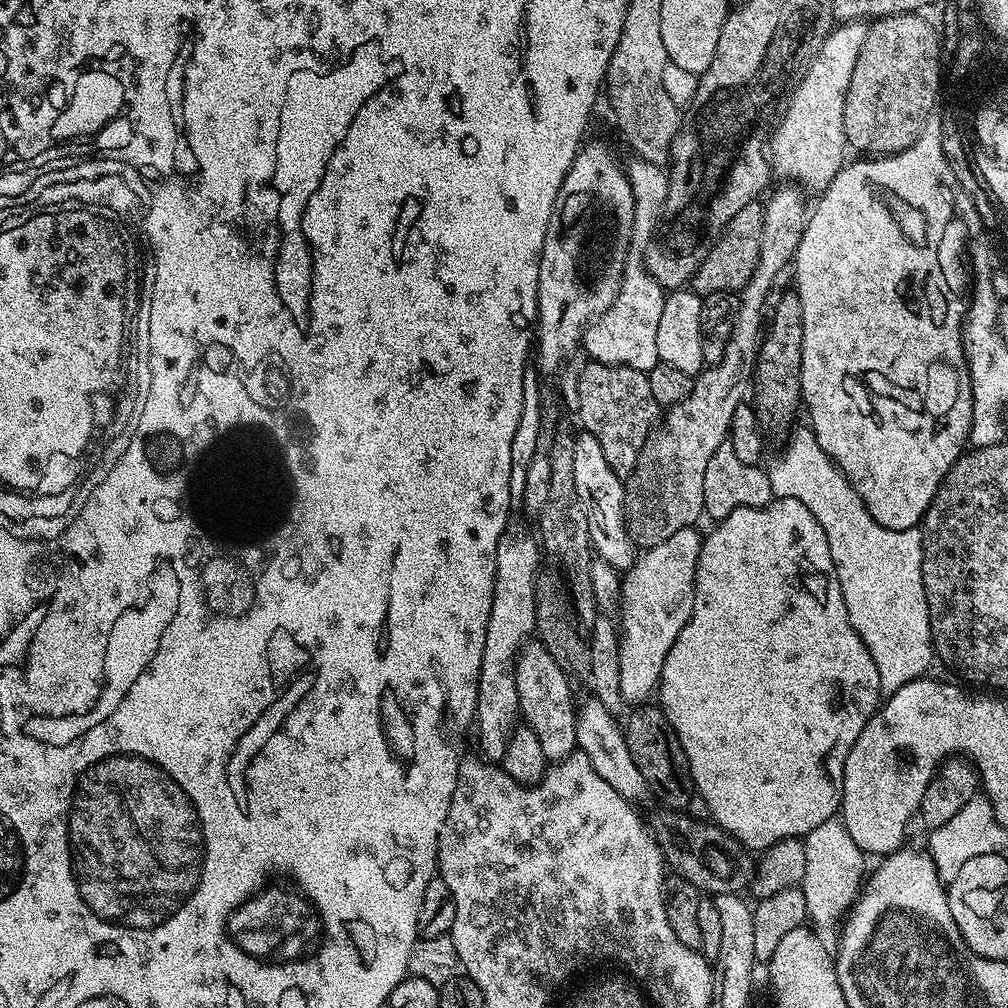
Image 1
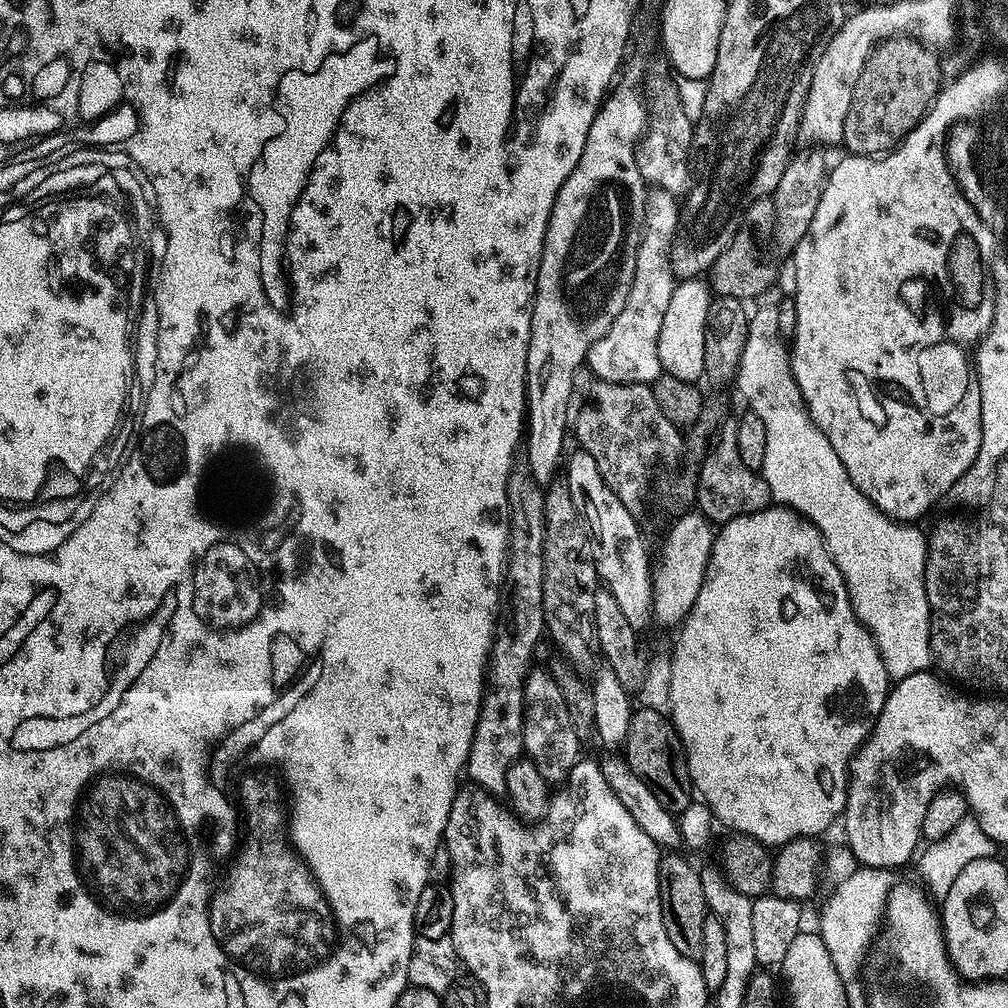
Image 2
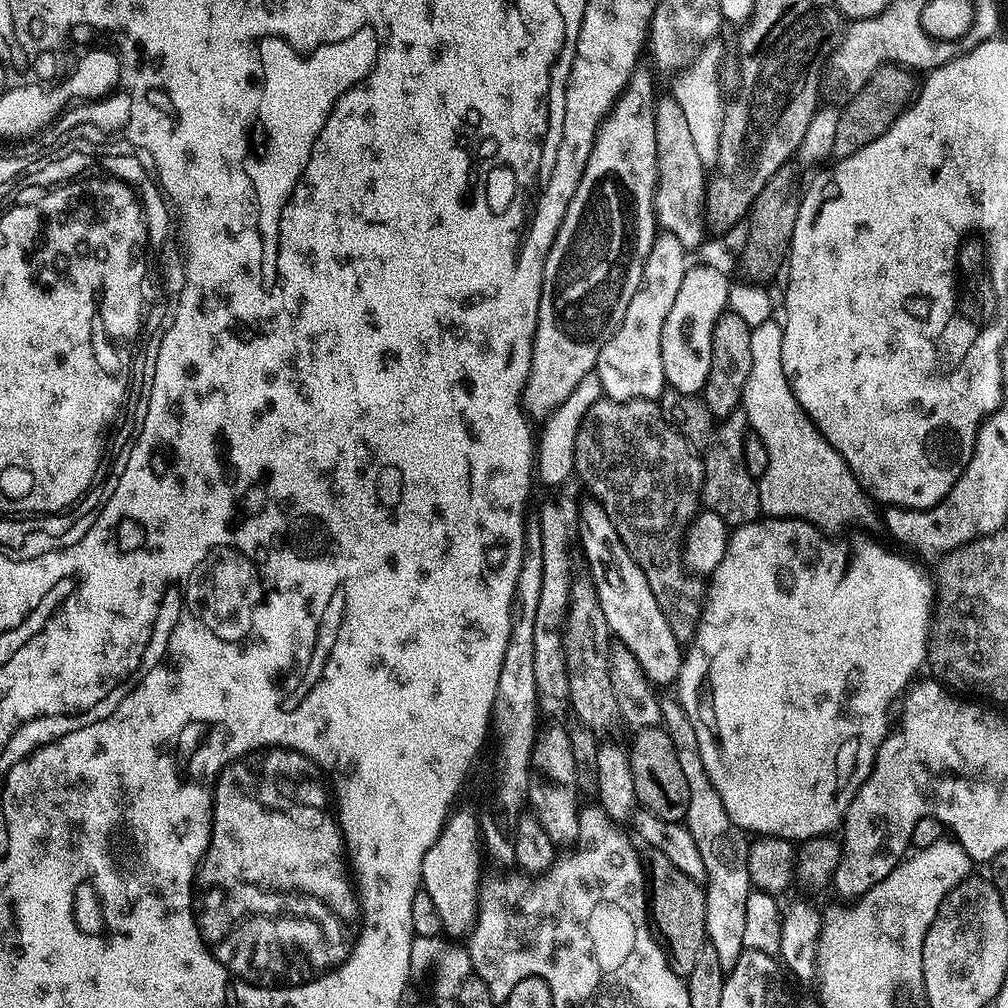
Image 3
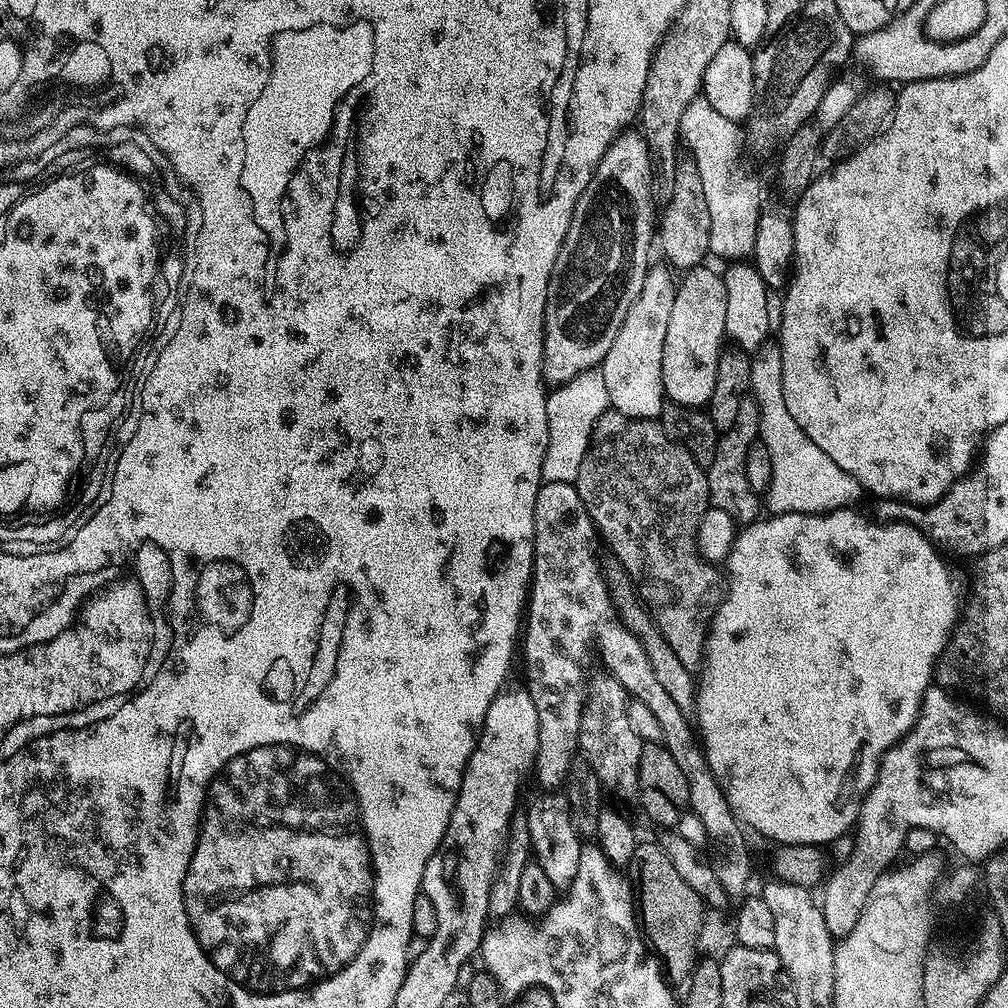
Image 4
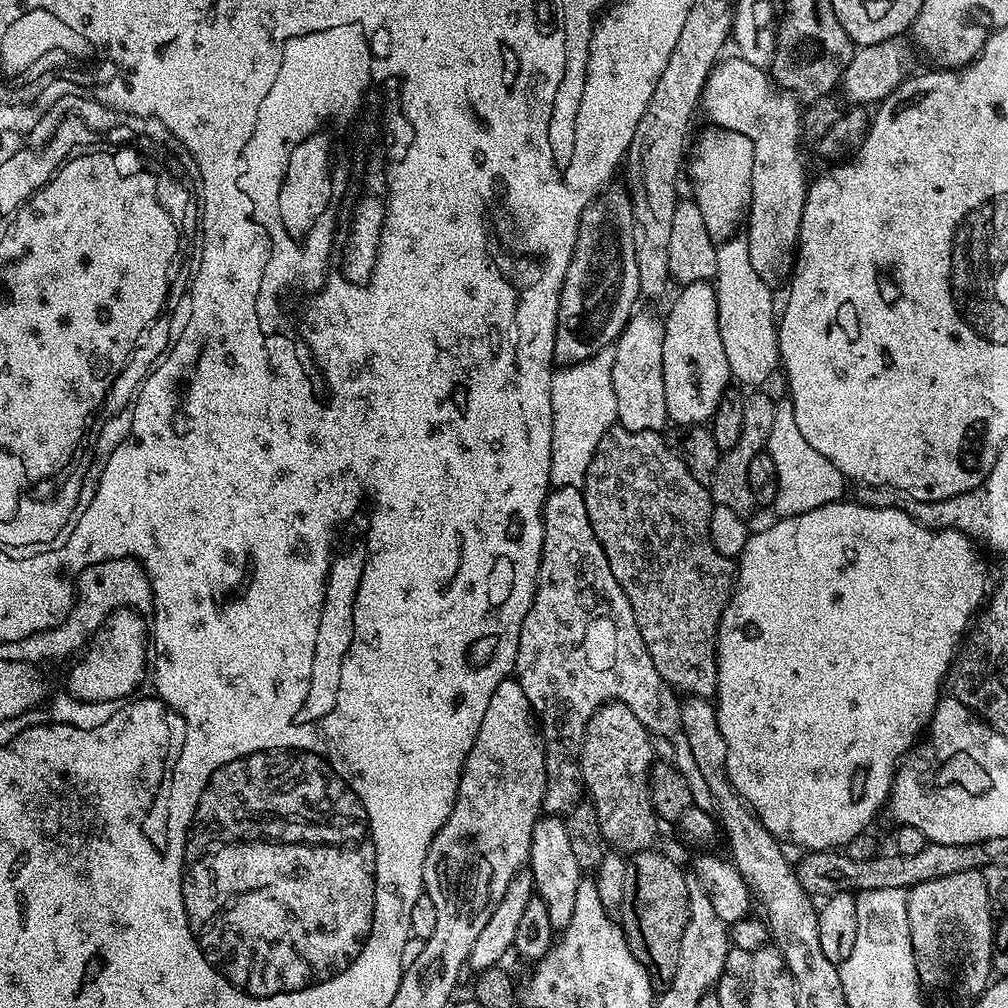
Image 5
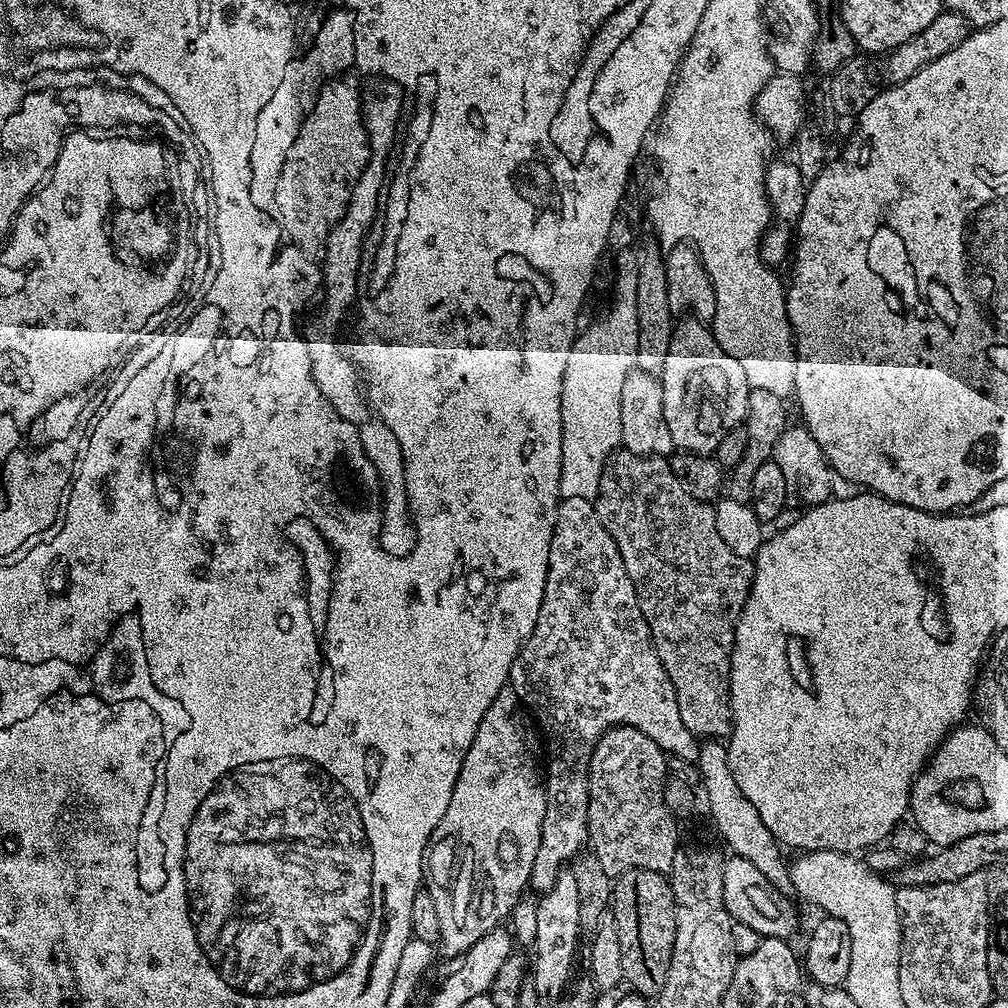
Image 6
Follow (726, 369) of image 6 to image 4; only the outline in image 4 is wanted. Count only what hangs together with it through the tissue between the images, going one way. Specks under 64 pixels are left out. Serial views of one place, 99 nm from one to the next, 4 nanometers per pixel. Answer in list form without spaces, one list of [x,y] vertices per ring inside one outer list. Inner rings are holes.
[[[697,266],[683,273],[662,344],[664,395],[671,403],[687,408],[704,408],[714,394],[720,353],[726,344],[726,286],[723,275],[708,267]]]

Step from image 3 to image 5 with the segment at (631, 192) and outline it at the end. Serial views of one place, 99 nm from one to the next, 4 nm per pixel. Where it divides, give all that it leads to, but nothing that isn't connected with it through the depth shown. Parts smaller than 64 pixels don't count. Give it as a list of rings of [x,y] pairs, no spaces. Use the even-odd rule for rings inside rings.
[[[605,187],[586,206],[570,266],[566,266],[556,327],[556,360],[560,362],[589,360],[603,348],[612,348],[632,319],[636,300],[641,299],[632,197],[623,187],[612,187]]]

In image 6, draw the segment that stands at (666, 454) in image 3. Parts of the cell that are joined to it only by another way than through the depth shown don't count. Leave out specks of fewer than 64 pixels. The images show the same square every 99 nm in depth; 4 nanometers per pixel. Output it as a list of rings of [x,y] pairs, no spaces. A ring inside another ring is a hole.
[[[627,450],[617,451],[606,462],[604,473],[600,476],[600,485],[594,503],[602,526],[606,526],[610,538],[614,538],[614,542],[622,554],[626,574],[634,586],[636,601],[644,616],[648,632],[652,636],[652,645],[676,691],[678,714],[682,714],[682,722],[686,722],[686,730],[690,730],[692,735],[697,738],[723,741],[732,734],[732,703],[730,702],[732,643],[736,633],[736,623],[746,606],[748,591],[752,588],[752,579],[756,573],[755,563],[749,557],[734,554],[734,550],[730,550],[730,546],[726,546],[726,542],[722,542],[722,538],[718,535],[718,525],[714,523],[715,507],[711,503],[694,498],[690,494],[690,490],[686,490],[684,483],[674,474],[671,463],[663,456],[637,456]]]

